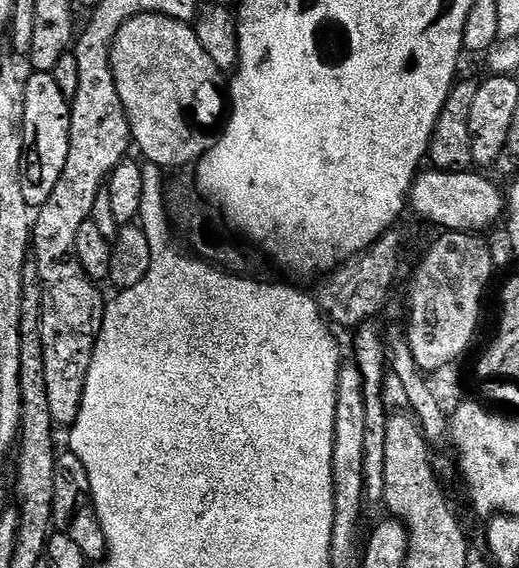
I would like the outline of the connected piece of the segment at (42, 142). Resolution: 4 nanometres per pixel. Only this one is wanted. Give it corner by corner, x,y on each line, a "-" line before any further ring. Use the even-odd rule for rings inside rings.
53,74
31,76
26,79
24,89
24,153
20,157
20,170
24,201
37,209
52,197
52,189
56,189
56,181
60,181
60,173
64,173
64,164
68,162
71,100
60,93
60,85
56,85

